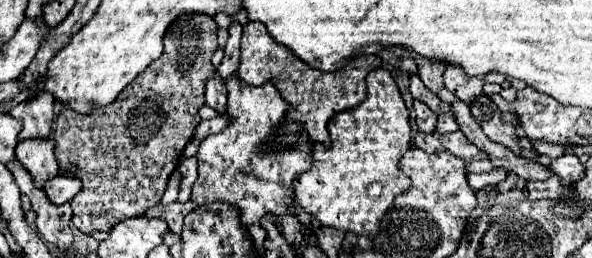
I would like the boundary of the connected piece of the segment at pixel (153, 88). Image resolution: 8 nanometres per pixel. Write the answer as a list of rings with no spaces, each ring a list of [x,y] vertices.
[[[192,16],[188,20],[184,20],[184,32],[180,32],[178,38],[172,38],[168,36],[166,40],[166,48],[164,48],[164,54],[152,64],[148,66],[148,70],[144,70],[144,74],[138,74],[122,92],[120,92],[120,98],[116,98],[116,102],[108,104],[108,106],[100,106],[100,110],[92,110],[92,114],[76,114],[76,110],[68,110],[66,106],[60,110],[58,118],[56,118],[56,124],[54,124],[54,140],[56,140],[56,158],[58,158],[58,164],[60,168],[68,168],[70,164],[76,164],[78,166],[78,178],[82,180],[82,190],[76,194],[76,198],[70,202],[72,204],[72,210],[74,210],[74,216],[72,216],[72,222],[78,230],[90,234],[94,230],[110,230],[114,224],[126,220],[126,218],[132,218],[132,216],[140,216],[146,208],[150,206],[156,206],[166,190],[166,184],[168,184],[168,178],[170,174],[176,170],[180,158],[182,158],[182,152],[186,148],[186,144],[192,140],[194,136],[194,128],[196,124],[200,122],[200,116],[198,116],[198,108],[204,104],[204,84],[206,84],[206,78],[212,76],[214,72],[214,66],[210,62],[210,56],[214,54],[214,50],[218,48],[218,42],[216,42],[216,32],[218,32],[218,26],[214,22],[214,18],[210,16]]]

